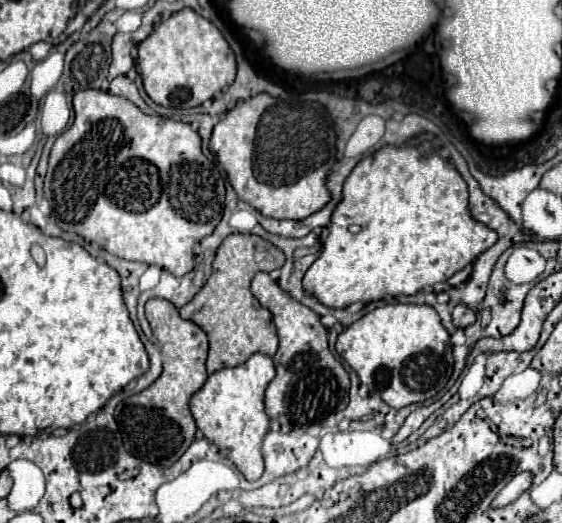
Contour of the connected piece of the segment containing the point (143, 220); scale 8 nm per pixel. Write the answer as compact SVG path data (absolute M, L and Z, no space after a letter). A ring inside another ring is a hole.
M84 89L78 91L74 95L74 123L68 131L64 131L52 151L50 151L50 163L48 163L48 173L44 179L44 195L48 197L48 201L52 203L52 219L54 223L68 231L68 233L76 233L80 237L84 237L90 243L98 243L104 251L114 253L122 259L130 259L130 261L140 261L140 263L148 263L148 265L158 265L166 271L170 271L176 277L186 275L188 271L192 271L192 259L194 259L194 243L198 243L200 239L204 239L206 235L210 235L214 231L214 227L220 223L222 219L222 211L224 205L224 181L220 177L218 167L204 157L202 147L200 147L200 135L182 121L172 121L172 119L164 119L160 115L146 115L142 113L132 101L112 95L108 91L96 91L96 89Z

